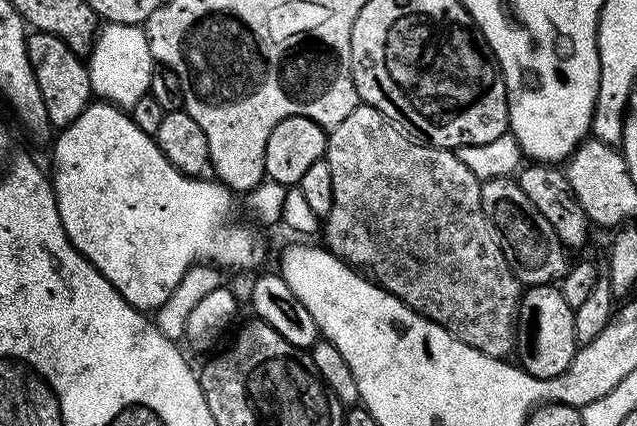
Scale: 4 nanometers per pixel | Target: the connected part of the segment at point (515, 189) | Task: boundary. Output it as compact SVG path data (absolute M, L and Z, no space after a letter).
M512 177L489 178L482 181L481 199L483 200L483 212L487 220L493 225L493 231L497 234L505 258L511 264L518 282L522 287L547 286L556 283L564 275L571 265L567 248L559 240L555 228L527 200L523 188Z

